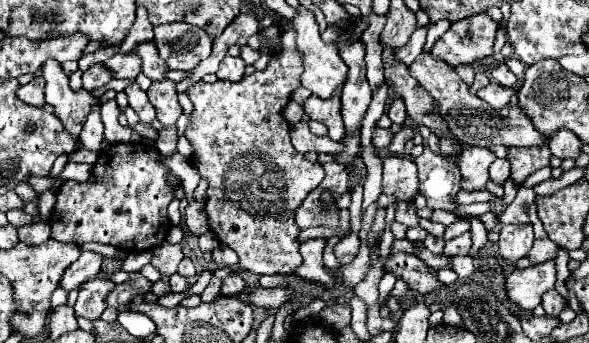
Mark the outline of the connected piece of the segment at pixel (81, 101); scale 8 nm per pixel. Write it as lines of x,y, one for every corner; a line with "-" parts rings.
47,60
43,64
43,78
45,78
45,102
53,106
53,114
61,120
65,132
69,132
73,138
79,138
85,118
91,112
91,106
99,102
99,98
93,98
87,90
73,92
69,88
69,78
63,72
61,64
55,64
55,60

